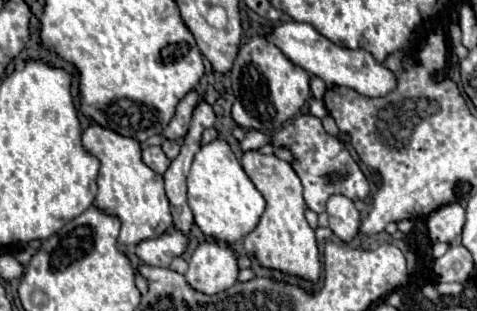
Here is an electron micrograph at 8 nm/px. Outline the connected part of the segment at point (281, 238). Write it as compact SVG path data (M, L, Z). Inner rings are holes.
M254 150L244 152L242 168L258 188L258 192L266 200L266 210L256 226L242 242L246 254L254 256L260 266L270 270L280 270L290 276L298 276L312 284L320 278L320 254L314 230L308 226L304 218L304 198L302 198L302 184L288 162L278 160L274 154L262 156Z

